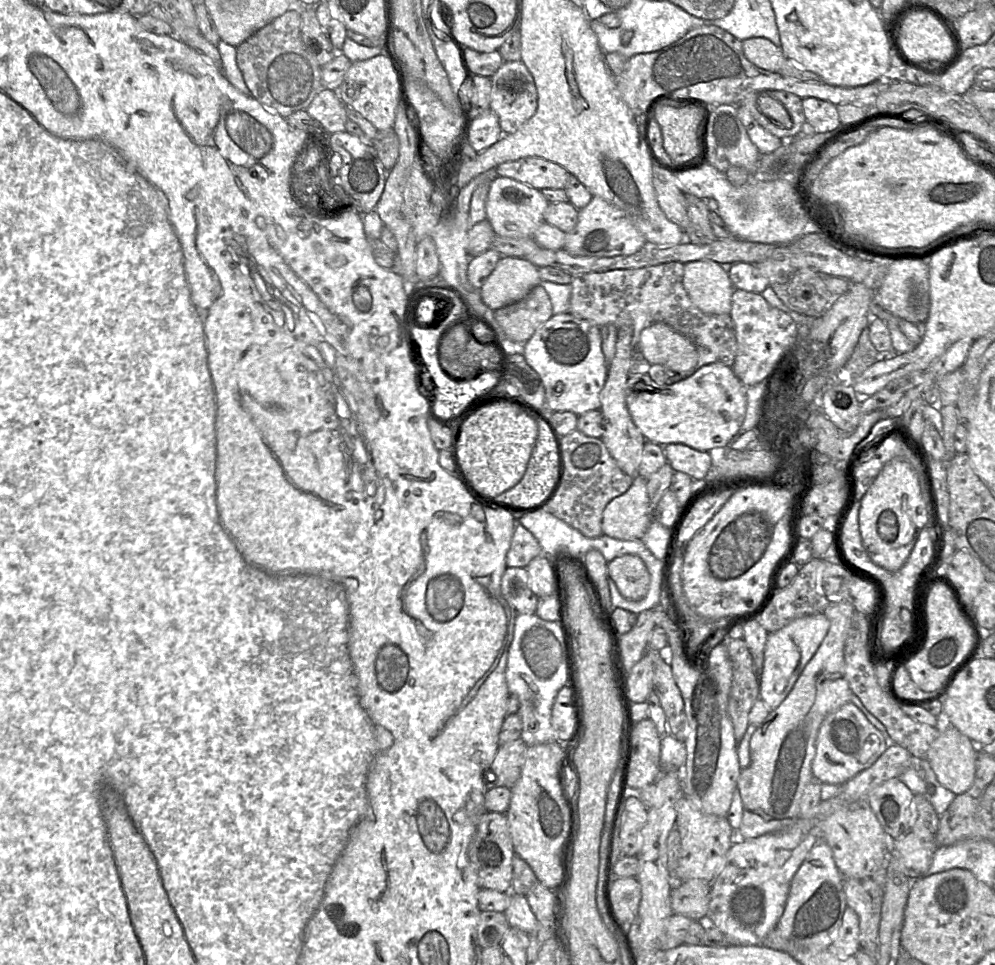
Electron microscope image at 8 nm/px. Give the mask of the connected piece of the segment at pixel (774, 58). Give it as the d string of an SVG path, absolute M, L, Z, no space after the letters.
M752 37L742 41L746 58L757 67L771 72L779 72L784 58L781 47L764 37Z

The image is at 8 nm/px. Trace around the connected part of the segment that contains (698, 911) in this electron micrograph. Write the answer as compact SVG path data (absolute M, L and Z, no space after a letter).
M691 879L675 886L670 892L673 913L692 920L704 920L708 911L711 883Z

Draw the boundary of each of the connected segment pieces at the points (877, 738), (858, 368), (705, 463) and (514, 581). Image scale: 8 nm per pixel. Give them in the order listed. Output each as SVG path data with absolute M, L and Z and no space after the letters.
M847 702L828 714L820 725L811 766L812 774L821 783L843 785L869 768L886 749L882 733L868 721L857 706Z
M868 330L862 331L846 367L843 366L835 374L835 381L852 381L876 361L881 361L880 353L871 343Z
M670 443L663 446L667 462L674 472L683 472L694 481L703 481L711 466L708 451L699 451L684 444Z
M507 567L501 579L501 593L517 614L534 614L538 596L529 587L526 568Z

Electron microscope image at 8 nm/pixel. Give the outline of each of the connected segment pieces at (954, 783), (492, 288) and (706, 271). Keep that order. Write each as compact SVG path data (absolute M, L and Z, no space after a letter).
M949 726L931 743L926 759L940 784L959 795L973 784L977 755L978 746Z
M502 256L479 290L480 297L495 311L523 299L540 281L538 267L525 258Z
M714 261L684 264L683 286L693 304L710 315L729 314L735 290L728 273Z

